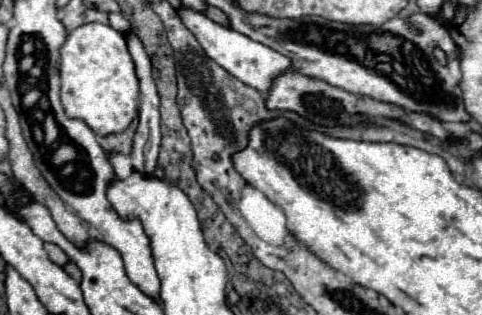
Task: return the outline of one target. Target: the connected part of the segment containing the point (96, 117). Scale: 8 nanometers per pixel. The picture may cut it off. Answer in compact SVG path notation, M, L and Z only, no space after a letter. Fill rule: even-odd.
M86 23L68 33L60 49L62 105L68 117L82 119L94 133L122 133L138 115L138 79L122 33L104 23Z

